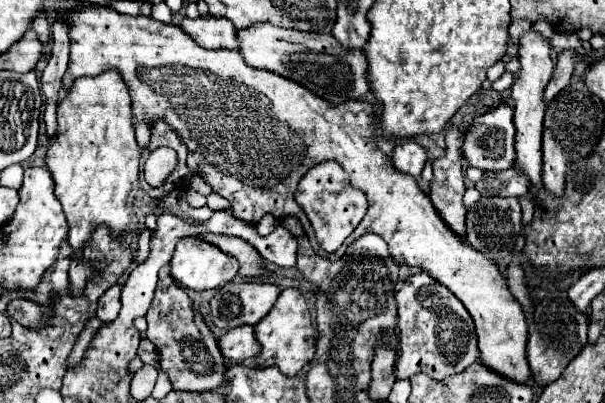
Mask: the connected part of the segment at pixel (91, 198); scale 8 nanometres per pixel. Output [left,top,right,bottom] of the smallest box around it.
[45,71,141,295]

